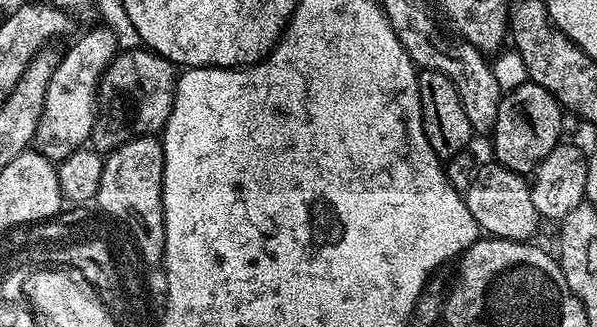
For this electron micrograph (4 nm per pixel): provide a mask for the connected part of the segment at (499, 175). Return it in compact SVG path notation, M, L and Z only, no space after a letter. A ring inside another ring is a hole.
M488 161L488 164L481 164L475 170L464 196L479 230L489 236L504 238L506 241L529 242L534 239L538 225L542 223L531 199L529 182L521 174L497 162Z

